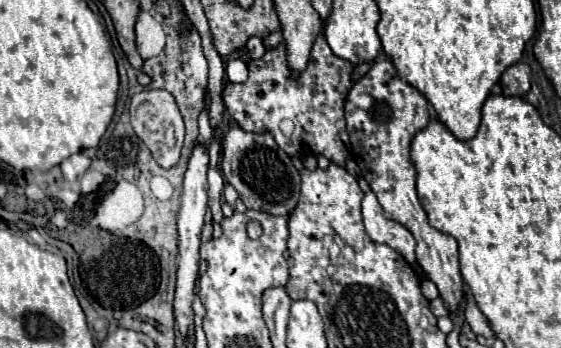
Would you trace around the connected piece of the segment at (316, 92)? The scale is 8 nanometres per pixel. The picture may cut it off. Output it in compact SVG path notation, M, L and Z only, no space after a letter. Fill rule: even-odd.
M322 34L312 48L308 68L300 74L298 80L290 78L290 70L284 62L284 44L266 50L260 60L250 60L248 70L250 76L244 84L228 82L222 92L226 110L240 128L248 132L270 132L276 144L290 156L306 158L324 154L330 162L336 162L340 166L346 164L346 160L352 156L352 150L344 124L344 100L352 88L354 66L336 58L330 46L324 42ZM284 118L290 118L294 122L292 136L284 136L278 128Z

